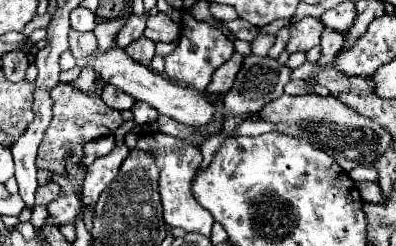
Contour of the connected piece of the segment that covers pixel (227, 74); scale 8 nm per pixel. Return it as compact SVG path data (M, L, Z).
M234 53L232 59L228 59L228 63L224 63L224 67L220 67L220 71L216 71L212 75L212 81L208 85L208 93L228 93L234 79L236 79L236 73L240 71L240 63L244 61L244 55L240 53Z

